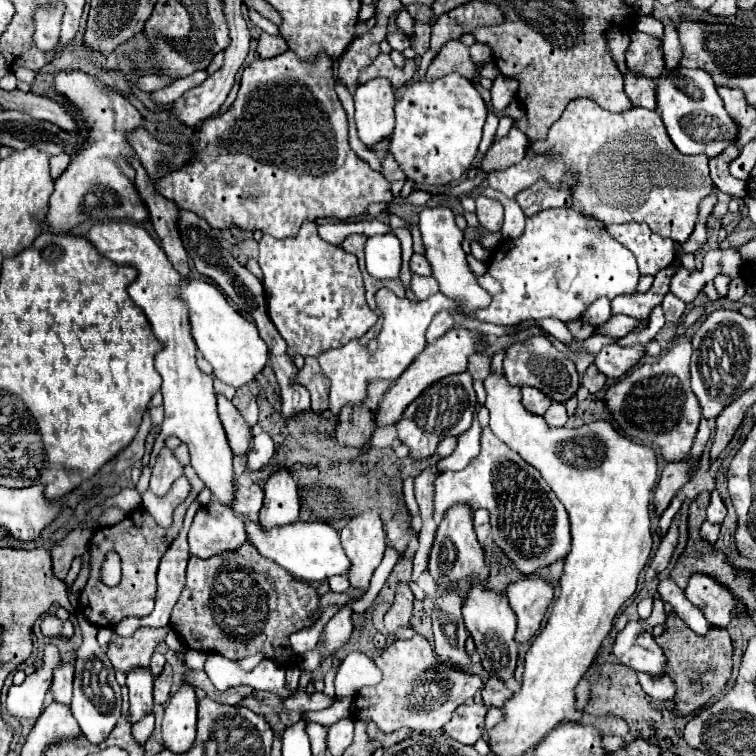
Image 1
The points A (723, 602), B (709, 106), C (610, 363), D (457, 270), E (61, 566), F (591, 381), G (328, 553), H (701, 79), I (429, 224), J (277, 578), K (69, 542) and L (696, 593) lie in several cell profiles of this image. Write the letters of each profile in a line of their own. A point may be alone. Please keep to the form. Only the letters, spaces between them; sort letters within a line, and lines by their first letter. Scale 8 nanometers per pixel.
A L
B H
C
D I
E K
F
G
J

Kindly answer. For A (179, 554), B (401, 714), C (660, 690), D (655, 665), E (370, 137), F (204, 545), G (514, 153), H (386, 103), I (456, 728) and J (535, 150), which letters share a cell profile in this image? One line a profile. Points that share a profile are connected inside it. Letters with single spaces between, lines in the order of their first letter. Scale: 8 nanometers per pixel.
A
B
C
D
E H
F
G
I
J

